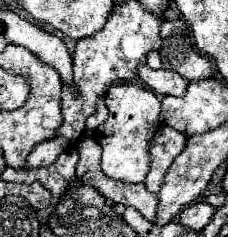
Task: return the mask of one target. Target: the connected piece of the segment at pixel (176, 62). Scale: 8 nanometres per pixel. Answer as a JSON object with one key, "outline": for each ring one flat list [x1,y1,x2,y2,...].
{"outline":[[182,18,164,20,160,58,164,68,180,72,190,82,212,76,210,60,196,50,192,28]]}

